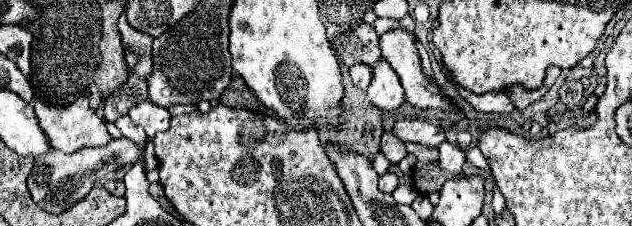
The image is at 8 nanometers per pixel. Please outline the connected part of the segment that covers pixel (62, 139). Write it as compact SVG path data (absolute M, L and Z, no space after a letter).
M34 90L34 112L36 112L38 124L40 124L42 132L46 134L50 146L56 148L56 150L62 150L66 154L76 152L80 148L86 148L86 146L102 146L102 144L108 144L110 138L112 138L108 134L108 130L106 130L104 120L98 118L94 114L94 110L88 106L88 96L80 96L72 104L66 104L66 106L56 106L56 104L48 104Z

